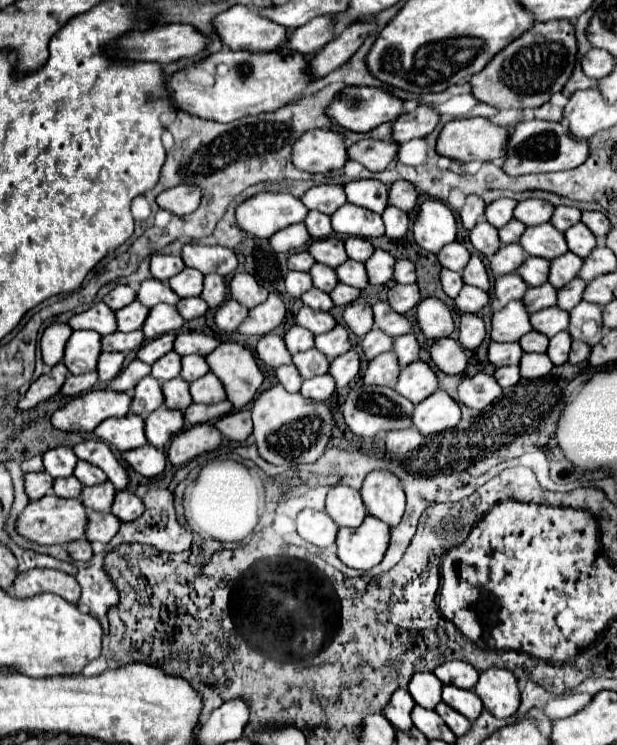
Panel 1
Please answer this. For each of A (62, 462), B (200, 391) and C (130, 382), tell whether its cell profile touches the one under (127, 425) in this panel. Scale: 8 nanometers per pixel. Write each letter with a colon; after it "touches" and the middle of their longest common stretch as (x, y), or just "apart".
A: apart
B: apart
C: apart

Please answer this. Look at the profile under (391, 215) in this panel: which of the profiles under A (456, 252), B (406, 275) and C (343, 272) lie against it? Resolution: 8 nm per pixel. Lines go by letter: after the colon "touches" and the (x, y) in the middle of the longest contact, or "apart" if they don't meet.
A: apart
B: apart
C: apart

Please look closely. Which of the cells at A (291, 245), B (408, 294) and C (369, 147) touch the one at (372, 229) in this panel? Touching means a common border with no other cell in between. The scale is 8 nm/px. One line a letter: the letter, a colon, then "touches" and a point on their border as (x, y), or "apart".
A: apart
B: apart
C: apart

